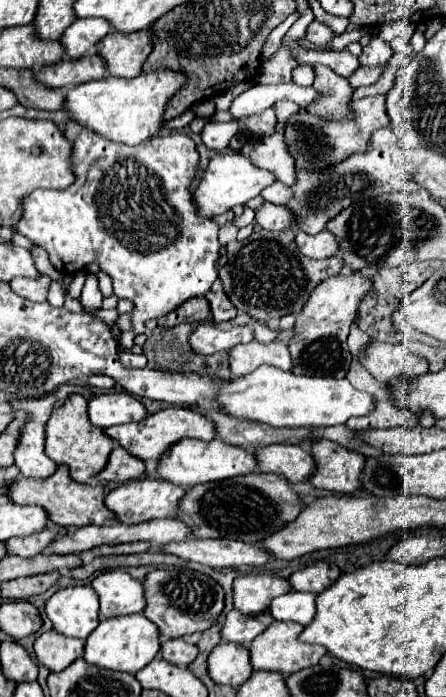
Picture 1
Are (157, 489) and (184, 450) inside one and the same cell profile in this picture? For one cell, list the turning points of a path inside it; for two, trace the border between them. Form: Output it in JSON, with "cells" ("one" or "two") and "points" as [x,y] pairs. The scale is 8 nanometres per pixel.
{"cells":"two","points":[[155,478],[160,480],[167,480],[172,484],[181,486],[182,488],[186,489]]}

